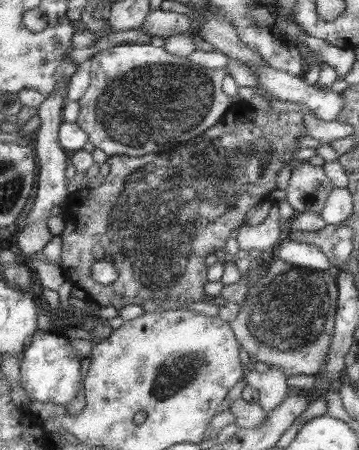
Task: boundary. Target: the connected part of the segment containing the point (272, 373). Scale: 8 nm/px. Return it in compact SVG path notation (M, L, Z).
M270 366L263 373L246 373L248 384L258 390L257 402L267 413L273 412L290 395L287 378L280 366Z

